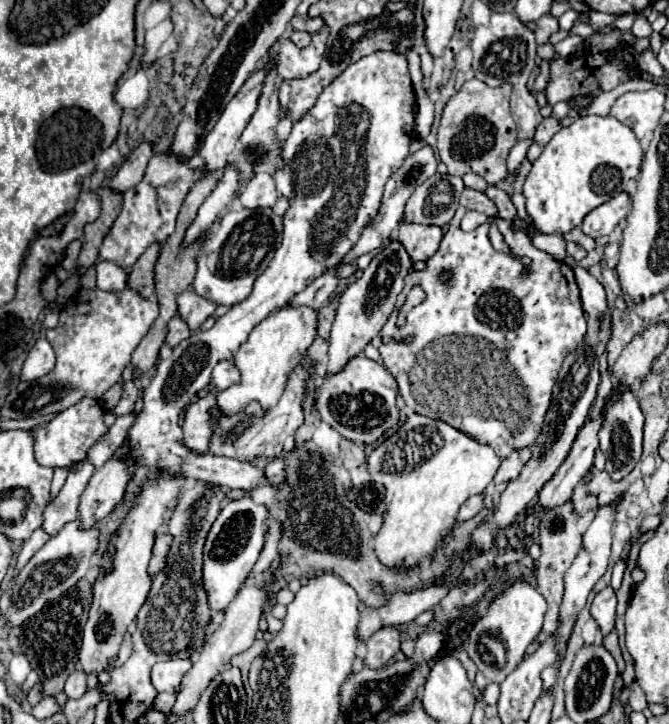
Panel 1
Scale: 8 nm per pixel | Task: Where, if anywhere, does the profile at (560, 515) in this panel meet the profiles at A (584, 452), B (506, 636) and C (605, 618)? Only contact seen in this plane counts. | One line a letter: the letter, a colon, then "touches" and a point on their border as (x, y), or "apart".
A: touches (554, 507)
B: touches (546, 605)
C: apart

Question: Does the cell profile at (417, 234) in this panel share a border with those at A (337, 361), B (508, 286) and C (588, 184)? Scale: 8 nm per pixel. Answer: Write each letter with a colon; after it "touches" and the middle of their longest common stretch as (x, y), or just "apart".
A: touches (406, 251)
B: touches (436, 250)
C: apart

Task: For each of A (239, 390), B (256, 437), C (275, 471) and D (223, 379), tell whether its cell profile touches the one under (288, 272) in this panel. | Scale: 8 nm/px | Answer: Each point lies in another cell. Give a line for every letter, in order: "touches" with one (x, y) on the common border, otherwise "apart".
A: touches (255, 325)
B: touches (229, 457)
C: touches (270, 477)
D: touches (214, 368)

